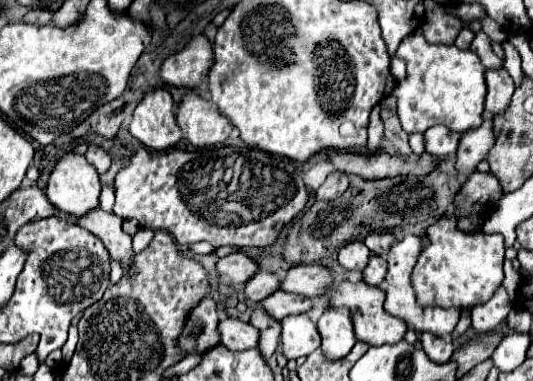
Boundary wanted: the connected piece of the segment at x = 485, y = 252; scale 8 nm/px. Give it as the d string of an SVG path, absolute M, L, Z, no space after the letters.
M475 203L471 207L471 219L475 221L475 229L465 231L459 229L459 215L455 213L455 205L453 211L447 211L437 223L433 223L425 237L423 237L423 251L419 253L419 259L413 267L411 273L411 287L417 295L417 305L421 307L459 307L461 311L469 311L473 307L477 307L477 303L485 303L485 299L493 297L493 291L503 283L503 259L505 259L505 243L501 239L501 235L497 233L485 233L481 231L481 221L483 221L483 205Z

